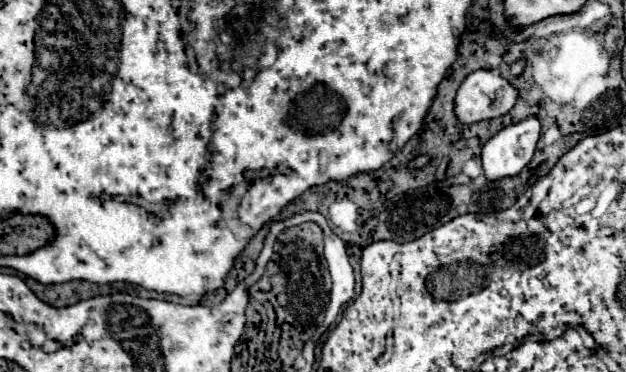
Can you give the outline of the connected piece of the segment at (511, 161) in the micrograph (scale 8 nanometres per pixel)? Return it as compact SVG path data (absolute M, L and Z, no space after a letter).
M528 116L494 134L482 148L482 166L488 180L500 180L518 174L532 158L538 138L540 120Z

